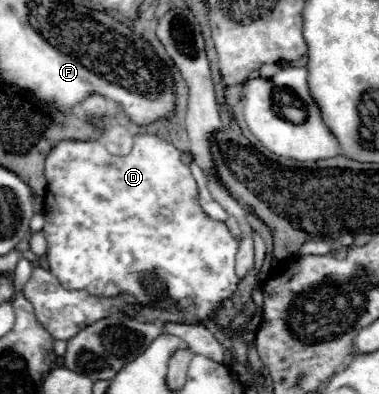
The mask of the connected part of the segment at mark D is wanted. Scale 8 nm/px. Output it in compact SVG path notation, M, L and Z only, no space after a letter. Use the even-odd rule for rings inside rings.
M137 135L133 151L125 157L111 155L107 147L97 139L97 141L59 141L47 155L45 161L45 177L47 177L47 193L45 193L45 205L43 205L43 215L45 215L45 227L43 235L47 239L47 261L49 261L49 271L59 279L59 283L65 289L85 289L89 295L101 295L101 299L111 299L121 295L123 299L129 299L133 307L141 307L139 317L145 317L149 321L157 321L161 325L167 323L205 323L217 315L221 305L231 299L237 291L239 277L235 273L235 255L237 255L237 239L233 239L233 233L229 227L225 227L223 221L209 219L205 211L201 211L199 205L199 195L197 195L197 183L185 163L181 163L179 149L157 135Z

